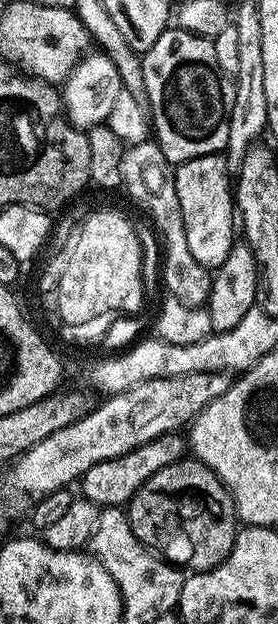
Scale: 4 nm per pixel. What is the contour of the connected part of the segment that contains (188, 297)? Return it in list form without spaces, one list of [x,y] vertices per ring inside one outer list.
[[[155,141],[129,145],[122,159],[122,178],[125,191],[150,216],[153,224],[162,235],[162,244],[166,247],[166,261],[162,264],[162,280],[166,283],[166,292],[176,297],[186,306],[200,308],[210,299],[211,269],[200,266],[196,258],[192,258],[192,250],[188,250],[188,237],[184,235],[184,216],[180,209],[180,200],[176,193],[175,167],[164,157]]]

